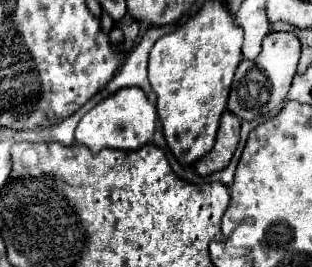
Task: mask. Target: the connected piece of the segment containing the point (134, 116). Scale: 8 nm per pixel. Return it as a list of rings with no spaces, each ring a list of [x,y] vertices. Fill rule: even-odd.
[[[123,88],[117,94],[105,98],[95,108],[91,108],[79,122],[75,130],[75,140],[85,144],[93,154],[103,148],[119,150],[139,150],[153,140],[157,126],[157,112],[141,88]]]

